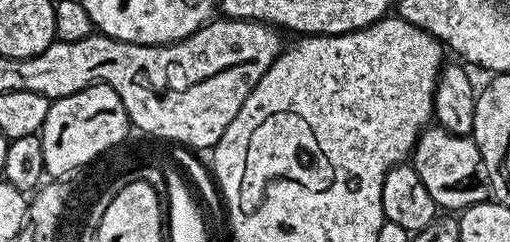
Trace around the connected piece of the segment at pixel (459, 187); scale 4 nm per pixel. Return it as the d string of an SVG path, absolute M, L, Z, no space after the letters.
M442 128L424 130L413 151L413 165L417 176L421 176L421 184L425 184L440 211L462 212L491 198L491 185L481 152L470 136L450 134Z

